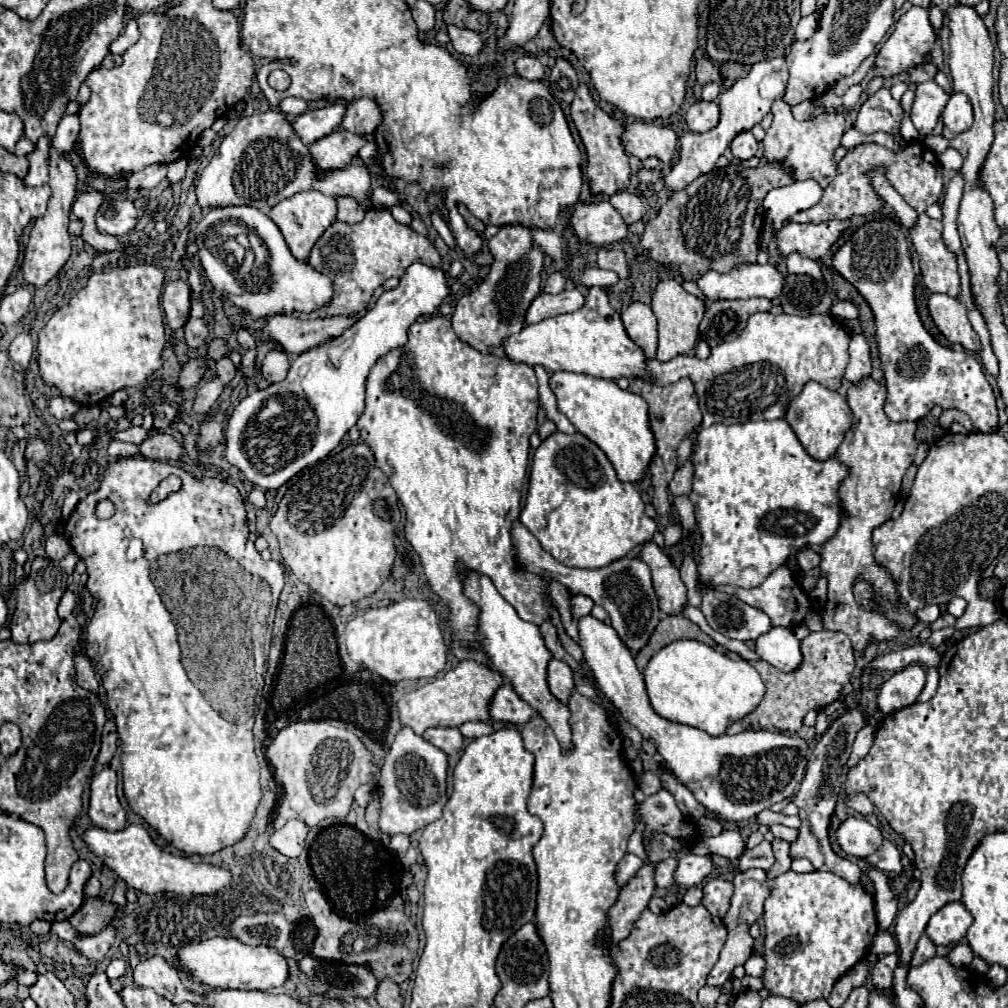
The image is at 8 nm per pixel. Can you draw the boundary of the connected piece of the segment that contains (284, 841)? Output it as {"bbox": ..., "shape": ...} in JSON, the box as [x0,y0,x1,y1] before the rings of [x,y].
{"bbox":[269,820,309,858],"shape":[[[289,820],[281,830],[275,830],[269,838],[269,844],[289,858],[297,858],[305,846],[309,826],[301,820]]]}

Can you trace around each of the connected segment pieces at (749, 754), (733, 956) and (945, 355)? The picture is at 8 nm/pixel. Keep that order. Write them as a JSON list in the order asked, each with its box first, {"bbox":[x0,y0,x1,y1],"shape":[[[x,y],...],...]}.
[{"bbox":[577,614,809,824],"shape":[[[587,614],[587,616],[579,618],[577,630],[579,630],[579,646],[583,650],[585,662],[591,666],[591,670],[595,674],[599,690],[611,700],[611,704],[617,708],[617,712],[621,712],[621,716],[641,732],[643,738],[653,740],[653,744],[655,744],[657,752],[663,756],[667,768],[677,776],[677,780],[681,784],[685,784],[693,792],[697,802],[703,804],[707,812],[711,812],[731,824],[745,822],[745,820],[753,818],[755,814],[759,814],[761,810],[771,808],[775,802],[781,802],[783,798],[787,798],[799,790],[799,784],[803,780],[805,766],[807,766],[809,744],[805,740],[791,736],[791,734],[767,732],[767,730],[745,730],[745,732],[739,732],[733,736],[729,736],[729,734],[711,736],[699,728],[669,722],[651,708],[643,676],[633,660],[631,650],[623,644],[623,640],[619,640],[619,634],[615,632],[615,628],[607,626],[605,622],[597,620],[595,616]]]},{"bbox":[707,870,769,986],"shape":[[[745,870],[745,872],[737,872],[733,876],[733,898],[731,898],[731,908],[727,912],[727,916],[723,918],[727,930],[729,930],[729,938],[725,942],[725,948],[721,952],[719,962],[713,966],[713,970],[707,976],[707,986],[723,986],[729,978],[735,966],[745,964],[747,958],[753,952],[753,938],[749,936],[749,926],[761,918],[763,914],[763,902],[769,896],[769,888],[767,888],[767,880],[765,880],[765,870]]]},{"bbox":[831,218,999,434],"shape":[[[893,218],[867,220],[845,240],[845,244],[841,248],[837,248],[837,252],[833,254],[831,266],[849,284],[853,284],[857,288],[857,292],[867,300],[867,304],[875,316],[875,326],[877,326],[875,338],[877,338],[879,354],[881,354],[881,368],[883,368],[885,382],[887,382],[887,402],[885,402],[887,416],[893,422],[903,422],[903,420],[923,418],[933,406],[957,408],[971,418],[975,432],[983,432],[983,434],[997,432],[999,416],[997,416],[993,388],[987,382],[977,358],[967,352],[955,352],[951,348],[939,346],[919,320],[917,306],[915,306],[915,272],[913,272],[913,264],[911,264],[911,250],[909,250],[907,232],[901,230],[901,224]]]}]

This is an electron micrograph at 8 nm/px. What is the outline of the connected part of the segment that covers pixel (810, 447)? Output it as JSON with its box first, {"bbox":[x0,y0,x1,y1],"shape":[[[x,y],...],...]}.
{"bbox":[785,382,853,460],"shape":[[[809,382],[803,392],[789,404],[785,420],[789,422],[809,456],[813,456],[815,460],[829,460],[835,456],[845,432],[851,428],[853,414],[847,400],[839,392],[829,390],[817,382]]]}

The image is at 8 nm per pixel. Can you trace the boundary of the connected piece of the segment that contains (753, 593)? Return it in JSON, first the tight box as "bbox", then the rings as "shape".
{"bbox":[717,566,813,628],"shape":[[[779,566],[775,572],[769,574],[769,578],[757,586],[757,588],[725,588],[725,586],[717,586],[717,590],[723,590],[723,592],[731,592],[733,596],[737,596],[739,600],[743,600],[745,604],[751,604],[753,608],[759,608],[763,610],[769,618],[771,618],[771,624],[773,626],[783,626],[783,628],[795,628],[799,626],[805,616],[811,612],[813,604],[809,600],[809,596],[799,588],[799,584],[793,580],[791,576],[791,570],[787,566]]]}

